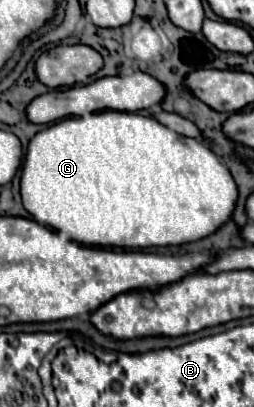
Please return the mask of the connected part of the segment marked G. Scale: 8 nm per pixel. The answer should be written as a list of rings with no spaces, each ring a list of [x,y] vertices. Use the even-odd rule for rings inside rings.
[[[101,111],[85,117],[67,117],[57,121],[45,129],[41,129],[27,145],[23,171],[21,171],[21,197],[23,207],[35,217],[39,223],[49,225],[57,231],[63,231],[73,241],[83,245],[99,245],[99,247],[163,247],[163,245],[181,245],[203,239],[217,231],[233,213],[237,201],[237,185],[225,167],[225,163],[199,139],[183,137],[165,125],[157,123],[153,117],[143,117],[139,113],[119,113],[119,111]]]

